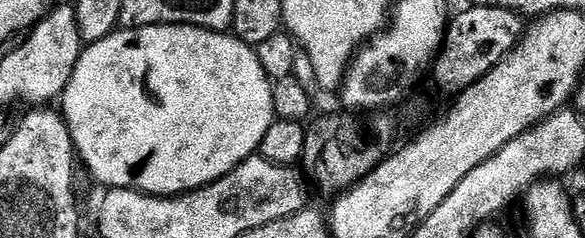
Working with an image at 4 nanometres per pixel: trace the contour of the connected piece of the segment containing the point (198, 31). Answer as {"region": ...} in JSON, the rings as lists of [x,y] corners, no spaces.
{"region":[[[142,23],[139,28],[125,28],[114,30],[109,35],[104,36],[103,39],[95,41],[95,43],[88,45],[78,55],[75,63],[72,65],[71,71],[65,81],[65,89],[59,97],[60,111],[65,117],[65,125],[69,128],[69,134],[73,139],[73,147],[76,155],[85,163],[85,168],[98,180],[99,183],[105,184],[106,189],[110,188],[131,188],[135,192],[147,192],[151,196],[179,196],[182,192],[191,192],[194,188],[202,188],[204,184],[210,184],[211,181],[217,180],[220,176],[225,176],[226,173],[232,171],[243,160],[249,159],[258,151],[261,139],[265,131],[275,123],[275,113],[273,110],[273,84],[269,79],[269,75],[263,70],[263,66],[259,62],[256,51],[250,45],[245,44],[233,34],[226,34],[225,32],[214,32],[211,28],[199,28],[195,24],[147,24]]]}

